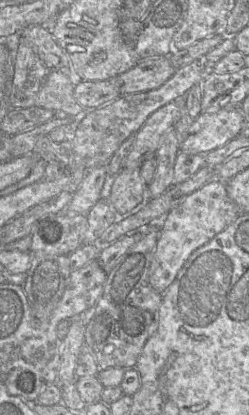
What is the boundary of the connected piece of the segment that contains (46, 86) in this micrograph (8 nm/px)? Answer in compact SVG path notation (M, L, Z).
M50 70L38 93L35 105L63 112L73 119L80 118L89 110L81 106L74 97L74 86L77 82L79 81L73 81L62 70Z

